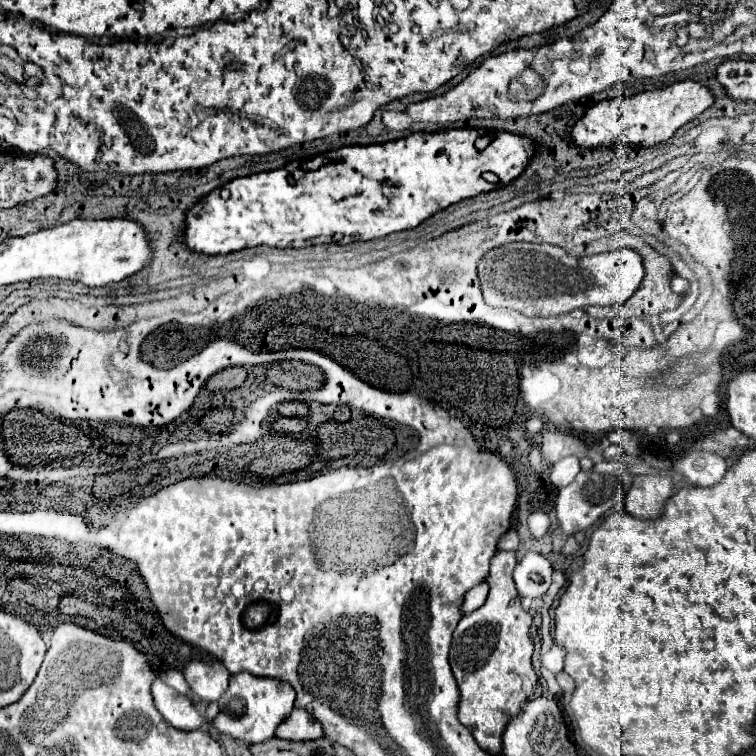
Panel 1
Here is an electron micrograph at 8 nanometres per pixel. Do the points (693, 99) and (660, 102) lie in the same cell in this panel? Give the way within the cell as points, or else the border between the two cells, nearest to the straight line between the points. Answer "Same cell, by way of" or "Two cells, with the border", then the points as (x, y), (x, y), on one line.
Same cell, by way of (678, 94)

